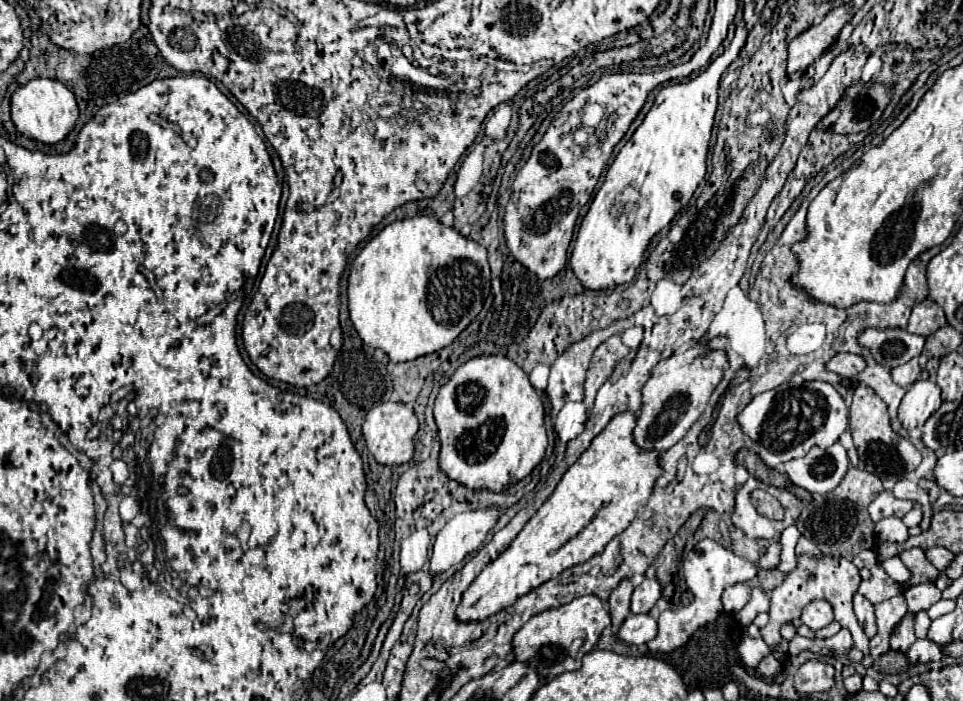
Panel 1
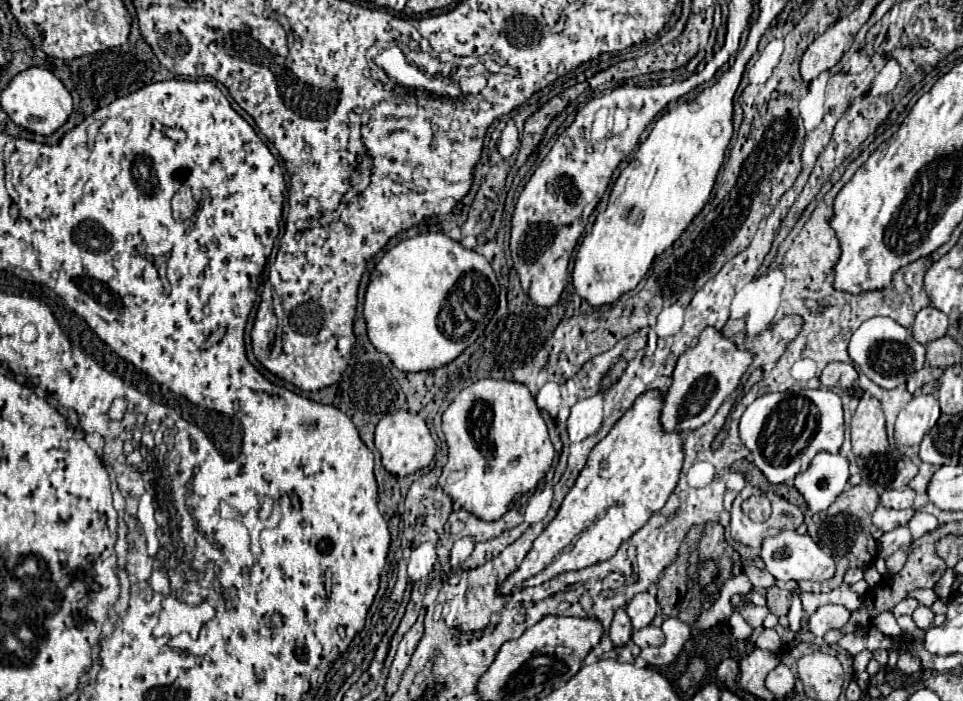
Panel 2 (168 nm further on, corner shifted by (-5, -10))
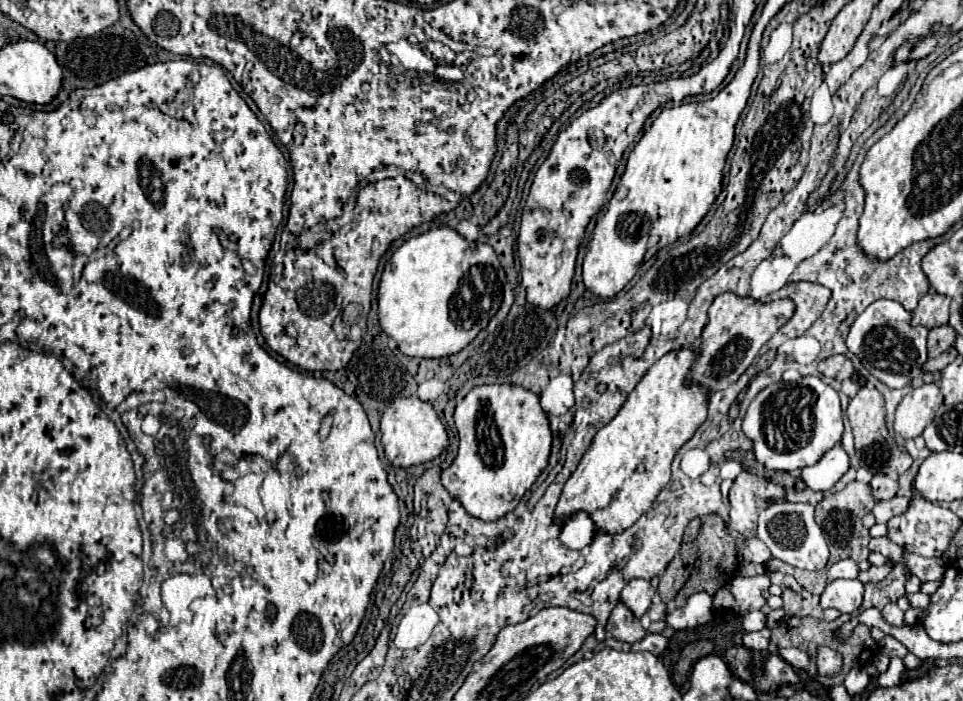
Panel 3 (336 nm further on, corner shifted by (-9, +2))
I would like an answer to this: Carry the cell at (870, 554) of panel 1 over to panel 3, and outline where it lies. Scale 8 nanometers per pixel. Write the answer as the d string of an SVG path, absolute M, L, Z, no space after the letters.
M844 559L844 561L838 561L834 563L830 569L828 569L828 579L834 581L834 579L858 579L858 573L860 573L860 567L854 559Z

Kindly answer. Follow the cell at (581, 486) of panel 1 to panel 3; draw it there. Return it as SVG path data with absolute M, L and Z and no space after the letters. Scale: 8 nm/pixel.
M672 351L640 379L618 415L592 439L578 469L570 475L556 505L554 519L566 523L574 513L588 513L596 531L618 535L632 527L672 479L670 465L678 449L706 421L708 397L696 385L686 387L694 351Z

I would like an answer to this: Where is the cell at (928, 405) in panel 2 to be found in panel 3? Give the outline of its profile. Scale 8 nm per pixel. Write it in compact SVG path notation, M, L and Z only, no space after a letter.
M924 383L912 389L896 409L894 431L904 439L914 439L932 423L934 411L940 405L940 389L934 383Z

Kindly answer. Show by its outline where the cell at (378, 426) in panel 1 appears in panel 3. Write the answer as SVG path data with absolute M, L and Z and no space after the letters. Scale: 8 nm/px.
M416 395L402 397L402 399L396 399L394 403L390 403L382 415L380 431L382 431L384 455L396 467L412 467L412 465L432 461L448 445L446 429L444 429L440 417L436 415L434 407L430 403L420 401Z

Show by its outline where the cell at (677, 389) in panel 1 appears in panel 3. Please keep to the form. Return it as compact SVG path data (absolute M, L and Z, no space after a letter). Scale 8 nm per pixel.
M722 293L716 297L708 309L708 325L702 331L702 339L696 349L698 357L690 369L688 383L702 387L706 395L724 391L736 383L738 377L750 367L762 345L770 341L770 337L792 317L792 313L794 303L790 299L758 303L750 297L742 299L734 293Z

